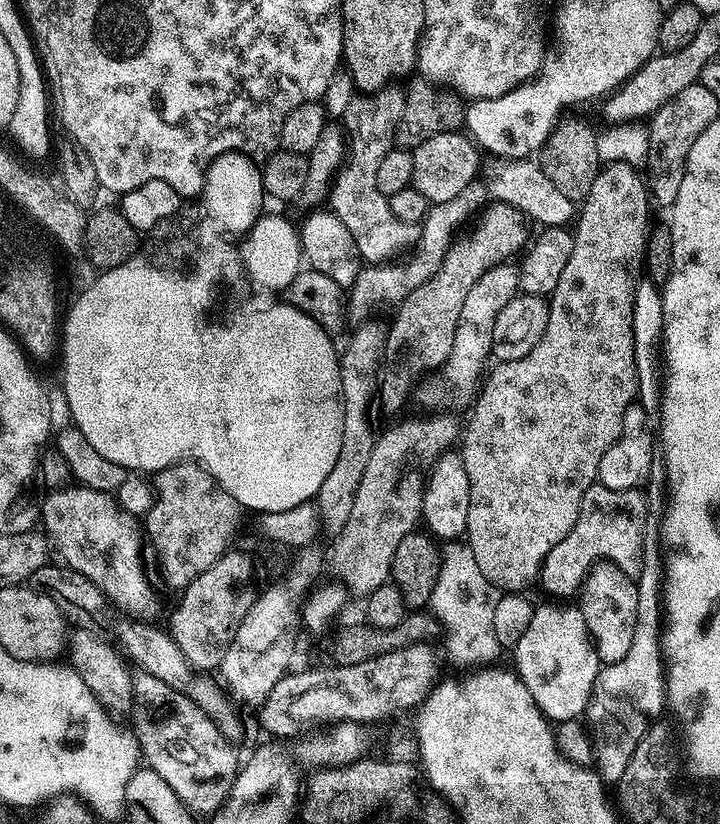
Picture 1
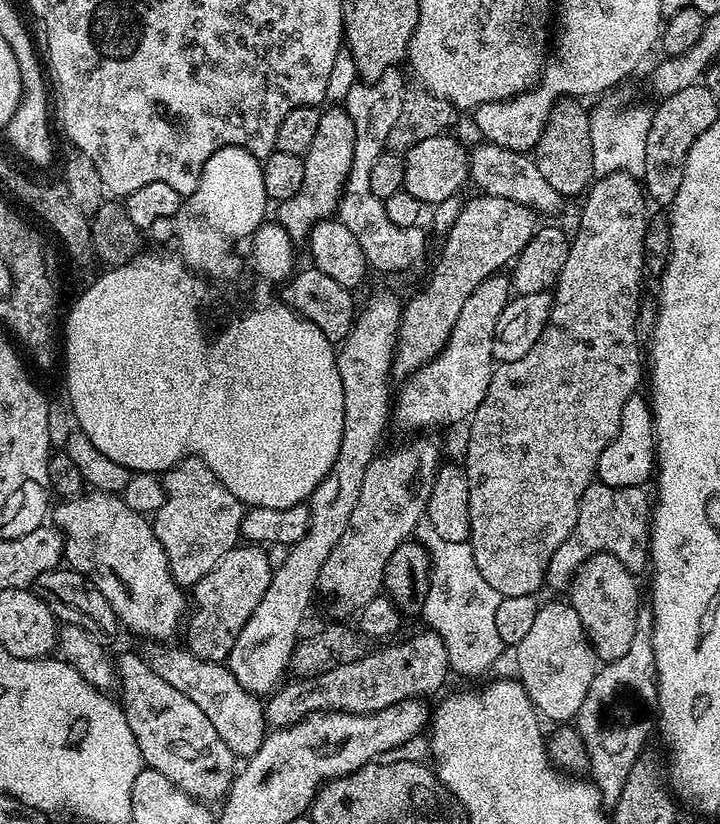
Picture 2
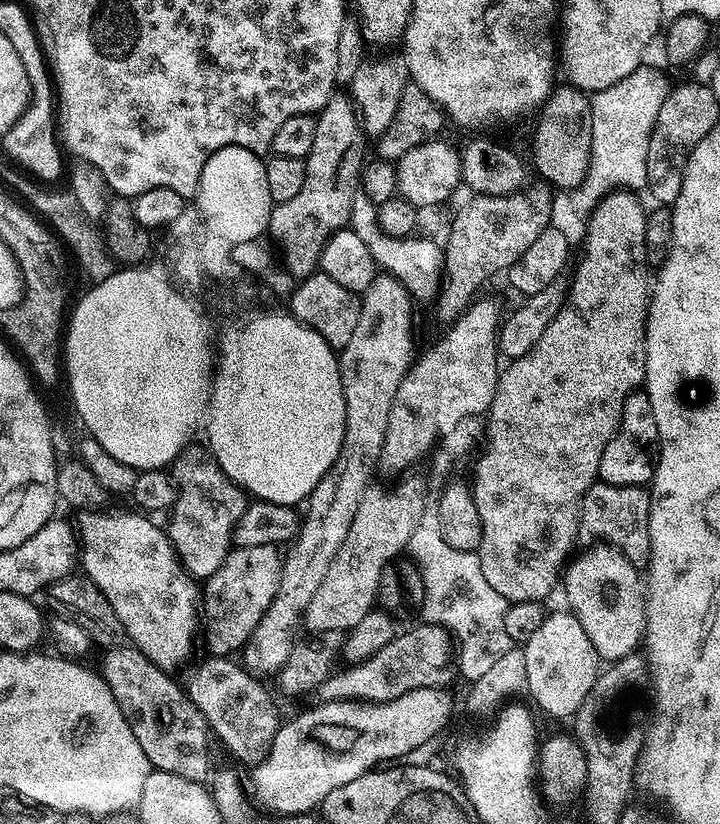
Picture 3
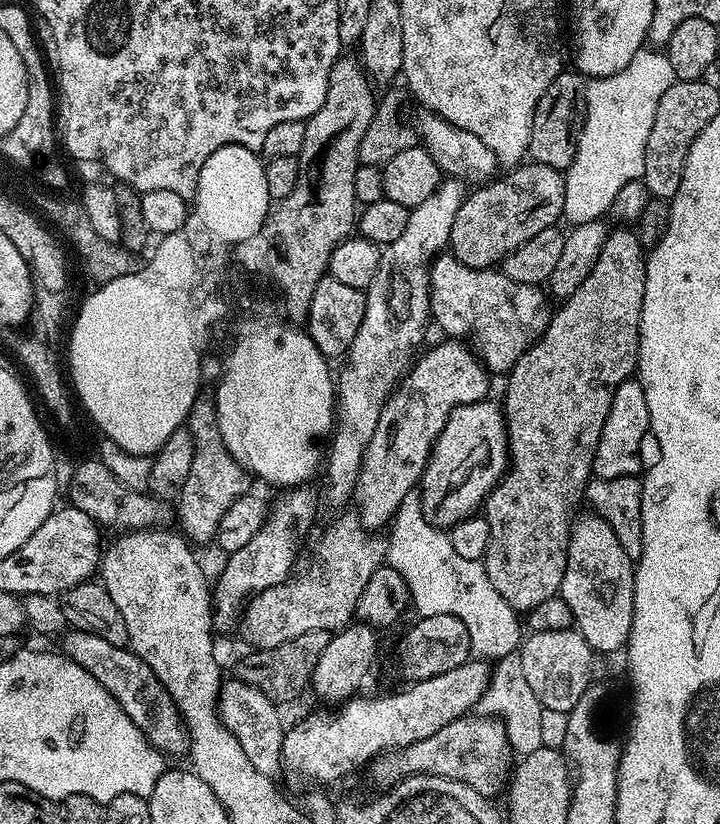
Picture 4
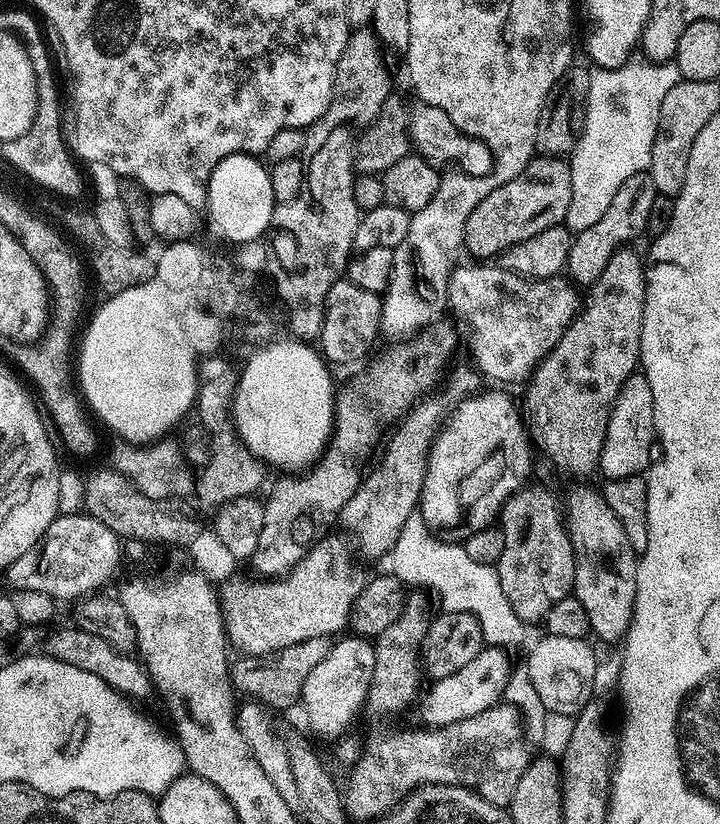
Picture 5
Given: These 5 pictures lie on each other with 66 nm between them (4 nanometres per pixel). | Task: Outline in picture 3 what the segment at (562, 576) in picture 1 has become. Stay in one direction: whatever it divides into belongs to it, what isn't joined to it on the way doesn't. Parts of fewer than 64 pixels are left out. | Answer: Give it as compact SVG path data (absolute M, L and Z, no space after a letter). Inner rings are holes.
M597 482L590 486L590 490L586 490L586 494L580 499L580 527L586 533L596 536L597 541L613 544L625 558L633 564L638 570L647 569L650 562L650 534L648 527L650 526L650 492L644 486L614 486L613 484L605 484Z

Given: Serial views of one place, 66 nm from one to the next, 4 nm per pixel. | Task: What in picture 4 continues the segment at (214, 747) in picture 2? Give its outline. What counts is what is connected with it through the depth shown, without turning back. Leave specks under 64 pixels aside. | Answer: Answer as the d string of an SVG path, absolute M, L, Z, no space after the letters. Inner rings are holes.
M68 630L63 633L63 640L63 655L82 666L86 674L94 677L120 703L122 710L126 710L129 718L144 731L146 739L157 750L169 757L183 757L187 753L188 732L184 728L184 721L180 719L180 711L176 709L162 682L158 682L154 670L150 670L142 658L138 658L127 646L114 646L106 642L106 638L98 638L98 634Z

